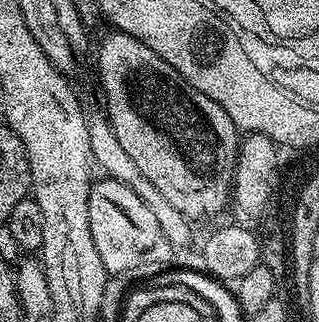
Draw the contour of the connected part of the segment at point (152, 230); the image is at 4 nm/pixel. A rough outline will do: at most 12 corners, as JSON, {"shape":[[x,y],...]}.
{"shape":[[124,183],[91,184],[101,262],[131,275],[169,266],[152,210]]}

